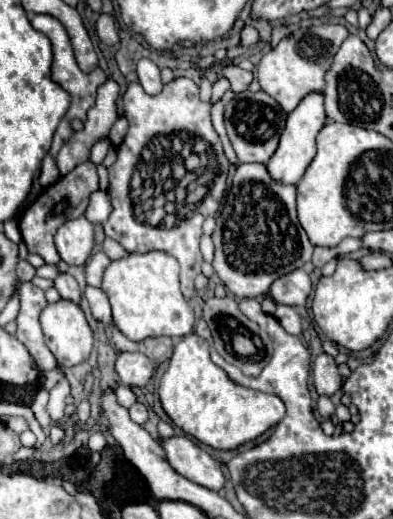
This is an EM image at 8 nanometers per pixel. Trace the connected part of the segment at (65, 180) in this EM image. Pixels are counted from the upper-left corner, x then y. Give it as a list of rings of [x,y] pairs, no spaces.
[[[91,161],[77,165],[71,173],[67,173],[65,177],[59,177],[51,187],[47,187],[21,215],[19,219],[19,231],[23,237],[23,243],[27,245],[29,253],[37,253],[45,259],[47,265],[57,265],[59,263],[59,253],[53,245],[53,235],[55,231],[69,219],[75,219],[79,215],[85,213],[89,195],[93,191],[97,191],[99,187],[99,177],[95,173],[95,165]]]

